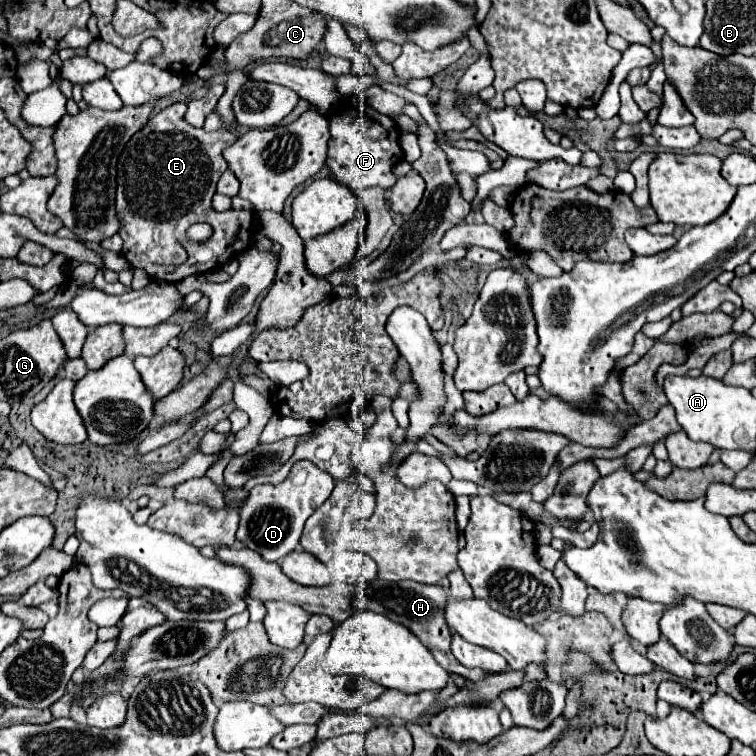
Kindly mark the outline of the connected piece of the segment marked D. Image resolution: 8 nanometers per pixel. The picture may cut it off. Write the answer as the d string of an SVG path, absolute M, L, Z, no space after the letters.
M296 462L290 476L278 484L262 484L250 490L250 500L242 506L240 528L236 538L250 550L258 552L268 562L278 562L296 548L300 548L300 534L304 522L320 508L334 490L334 480L328 472L316 468L310 462Z

